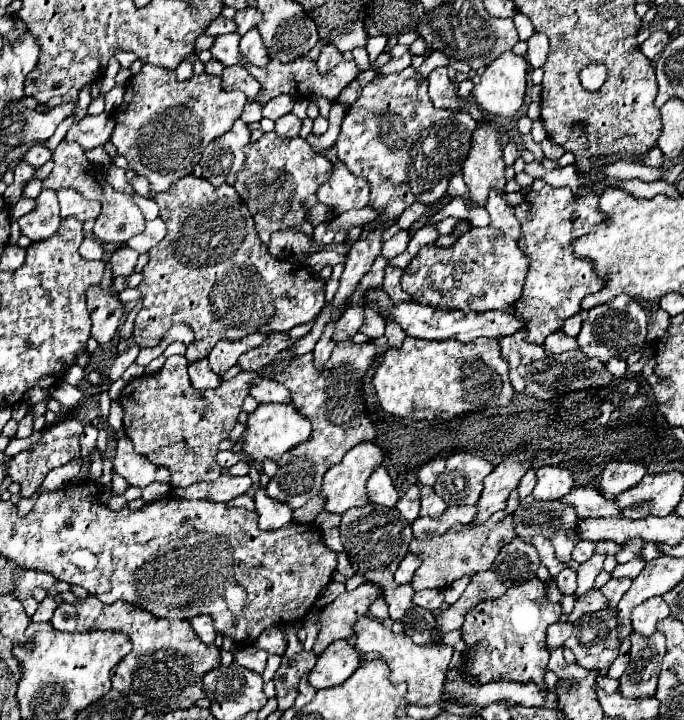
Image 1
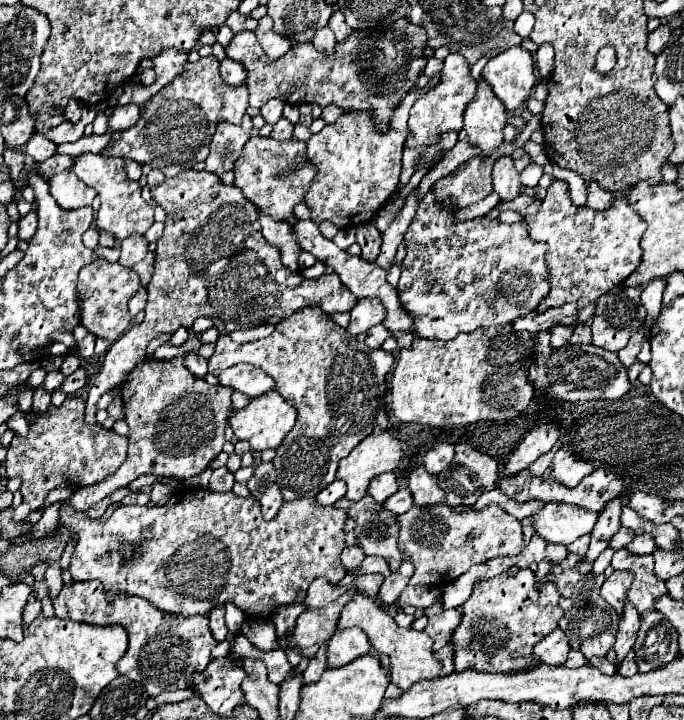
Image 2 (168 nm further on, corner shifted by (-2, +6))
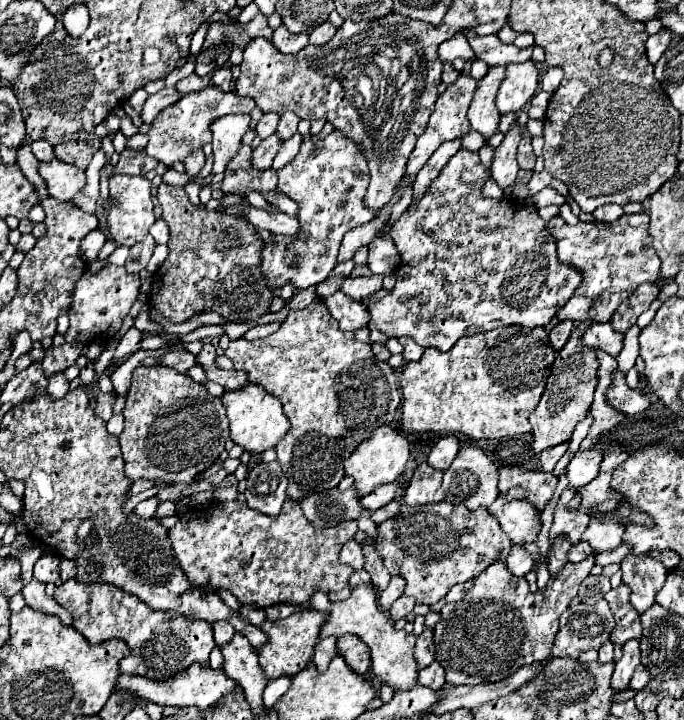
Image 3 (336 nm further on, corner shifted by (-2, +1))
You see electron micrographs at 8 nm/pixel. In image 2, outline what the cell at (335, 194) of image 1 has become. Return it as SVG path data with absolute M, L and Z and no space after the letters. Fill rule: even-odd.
M412 91L398 105L388 133L376 133L372 115L368 111L358 111L340 115L336 123L326 125L320 133L306 141L306 153L296 157L288 169L296 171L308 163L316 167L316 177L312 179L312 185L304 197L306 205L310 207L310 219L316 221L316 225L330 221L342 229L366 223L396 193L402 169L402 149L408 137L408 113L416 103L416 97L420 95ZM320 149L324 149L322 155Z

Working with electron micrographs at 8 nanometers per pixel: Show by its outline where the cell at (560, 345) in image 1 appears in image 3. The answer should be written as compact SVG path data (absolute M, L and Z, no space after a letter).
M562 320L562 322L558 322L558 324L550 330L548 340L552 342L552 348L554 348L556 352L566 344L566 340L570 338L572 328L574 328L574 322L572 322L572 320Z

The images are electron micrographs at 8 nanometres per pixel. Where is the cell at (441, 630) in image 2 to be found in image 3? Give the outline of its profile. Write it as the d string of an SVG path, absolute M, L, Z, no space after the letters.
M426 628L418 640L416 640L416 650L414 650L414 656L416 656L416 662L418 662L418 668L426 668L432 660L434 660L434 654L436 654L436 646L434 646L434 630L432 628Z

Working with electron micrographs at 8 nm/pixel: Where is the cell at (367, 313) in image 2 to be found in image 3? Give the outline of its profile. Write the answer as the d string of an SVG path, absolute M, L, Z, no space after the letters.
M458 150L444 170L436 176L436 182L428 186L424 198L408 208L402 218L390 228L390 236L400 252L400 268L396 268L398 280L392 292L376 302L368 304L370 322L368 330L380 330L386 336L410 336L422 348L438 348L448 352L458 338L476 332L494 330L506 324L518 324L526 328L546 326L554 318L556 310L568 302L580 274L572 266L560 264L556 258L556 244L546 232L546 222L536 210L526 210L518 200L516 204L504 200L482 198L480 188L490 178L488 168L482 166L476 152Z

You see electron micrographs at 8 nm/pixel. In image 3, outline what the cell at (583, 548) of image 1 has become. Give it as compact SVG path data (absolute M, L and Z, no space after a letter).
M578 542L578 544L574 544L572 546L572 550L570 550L570 562L582 562L588 554L592 554L592 548L590 548L590 544L588 542Z

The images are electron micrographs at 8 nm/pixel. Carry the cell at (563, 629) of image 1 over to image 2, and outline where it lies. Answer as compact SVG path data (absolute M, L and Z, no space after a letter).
M556 629L552 631L548 637L544 637L544 641L540 641L532 655L538 659L538 663L546 663L546 665L564 665L566 657L568 657L570 645L568 645L568 637Z

